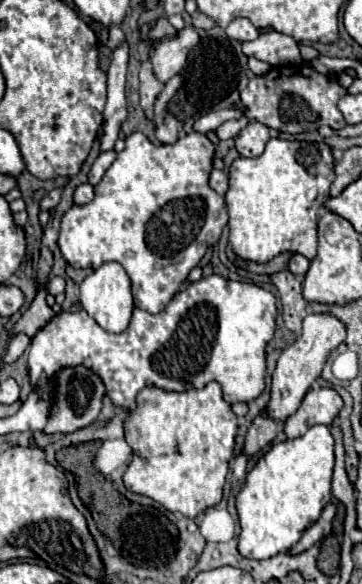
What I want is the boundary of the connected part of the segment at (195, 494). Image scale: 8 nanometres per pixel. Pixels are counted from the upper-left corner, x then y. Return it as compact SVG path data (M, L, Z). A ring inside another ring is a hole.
M210 382L200 390L164 392L160 388L144 388L138 394L138 408L130 412L126 420L126 442L134 450L134 462L124 476L128 490L150 496L170 512L180 512L188 518L196 518L210 506L222 500L222 488L228 474L228 460L234 454L234 438L238 434L236 414L222 398L218 382Z

